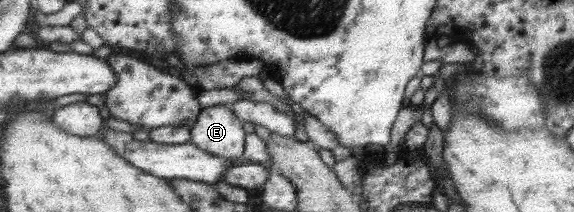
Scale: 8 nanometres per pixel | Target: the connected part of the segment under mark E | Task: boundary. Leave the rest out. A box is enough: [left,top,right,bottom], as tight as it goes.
[189,101,245,161]

